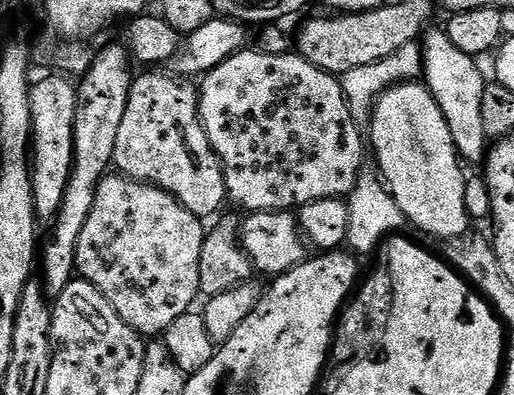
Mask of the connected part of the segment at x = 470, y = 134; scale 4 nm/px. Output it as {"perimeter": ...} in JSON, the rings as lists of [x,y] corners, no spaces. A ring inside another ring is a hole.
{"perimeter":[[[431,28],[421,39],[423,51],[422,81],[430,90],[433,100],[441,108],[445,116],[445,124],[449,124],[449,136],[453,136],[455,150],[464,163],[482,163],[487,157],[489,140],[485,136],[485,128],[481,125],[481,98],[485,78],[472,55],[461,52],[453,40],[449,40],[446,29]]]}

